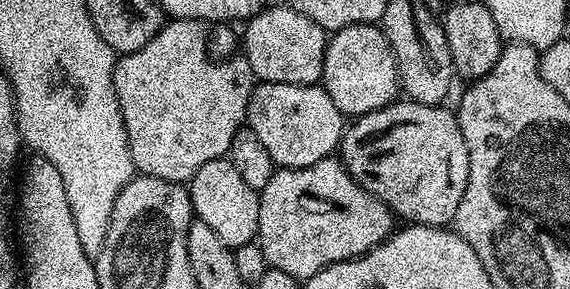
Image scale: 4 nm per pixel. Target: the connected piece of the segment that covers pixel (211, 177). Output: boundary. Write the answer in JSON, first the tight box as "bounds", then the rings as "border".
{"bounds":[189,157,259,247],"border":[[[218,157],[213,159],[213,163],[205,163],[205,167],[191,177],[189,192],[194,216],[206,223],[221,238],[221,243],[234,247],[258,238],[259,190],[249,187],[249,183],[241,179],[230,159]]]}

